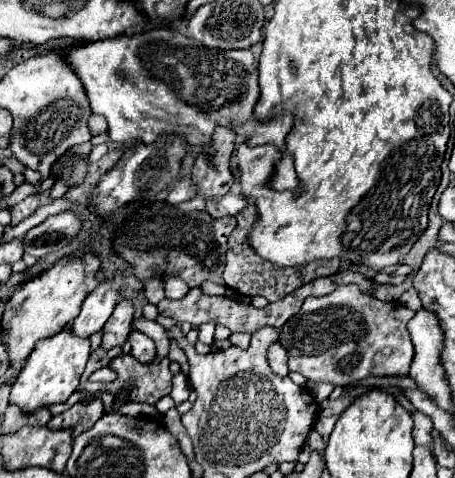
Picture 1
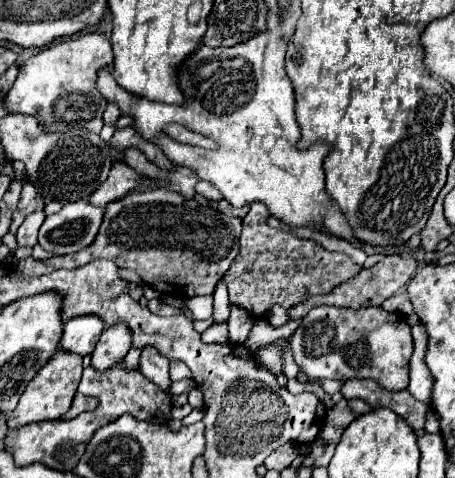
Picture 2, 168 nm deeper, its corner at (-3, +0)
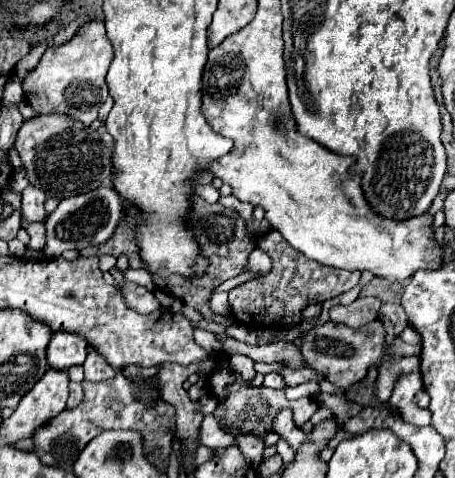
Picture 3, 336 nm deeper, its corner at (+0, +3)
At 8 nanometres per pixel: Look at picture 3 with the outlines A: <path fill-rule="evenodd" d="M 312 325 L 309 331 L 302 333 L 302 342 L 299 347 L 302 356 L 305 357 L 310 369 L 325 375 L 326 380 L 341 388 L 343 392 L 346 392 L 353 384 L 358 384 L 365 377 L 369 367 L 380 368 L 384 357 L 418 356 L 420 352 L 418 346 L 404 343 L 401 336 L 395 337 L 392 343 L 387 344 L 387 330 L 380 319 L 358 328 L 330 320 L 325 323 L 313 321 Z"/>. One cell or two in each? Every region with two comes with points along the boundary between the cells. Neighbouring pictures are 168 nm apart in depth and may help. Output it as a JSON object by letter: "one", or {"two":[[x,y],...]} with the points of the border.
{"A":"one"}

